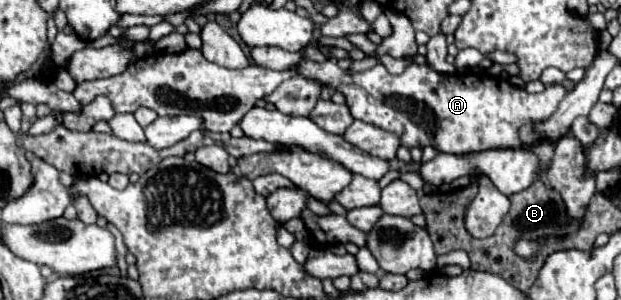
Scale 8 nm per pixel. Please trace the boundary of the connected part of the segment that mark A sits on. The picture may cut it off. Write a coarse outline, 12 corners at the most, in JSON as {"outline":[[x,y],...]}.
{"outline":[[281,47],[255,65],[341,93],[355,119],[441,153],[519,147],[567,93],[411,63],[355,73]]}

